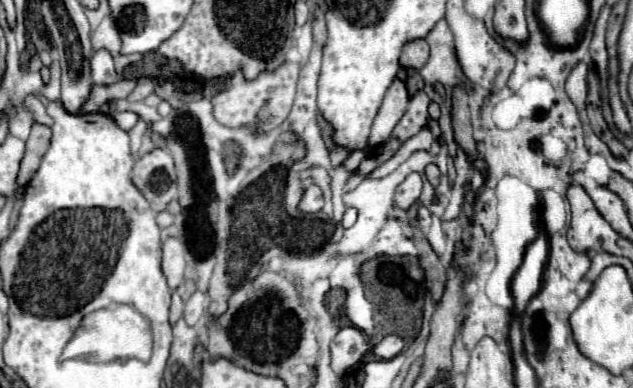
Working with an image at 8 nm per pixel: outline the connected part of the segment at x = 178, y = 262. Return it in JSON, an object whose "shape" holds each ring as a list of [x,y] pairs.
{"shape":[[[168,238],[162,246],[162,272],[168,278],[170,290],[176,290],[184,278],[184,244],[178,238]]]}

